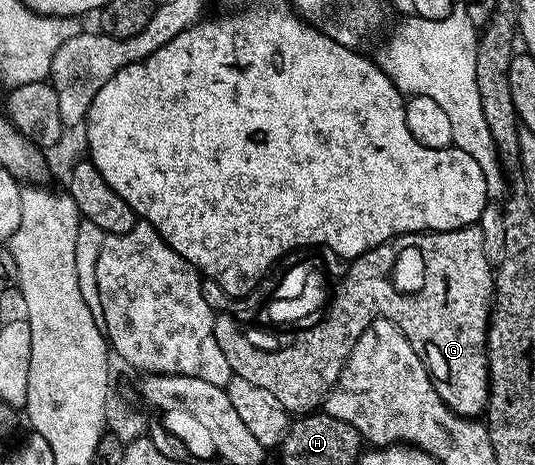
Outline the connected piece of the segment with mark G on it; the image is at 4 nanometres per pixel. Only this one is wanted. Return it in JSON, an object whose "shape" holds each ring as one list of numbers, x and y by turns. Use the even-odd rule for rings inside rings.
{"shape":[[477,225,472,227,461,227,460,229,456,229,455,231,432,231,429,233,415,233,413,235,397,235,394,239,389,239,387,243,381,243,379,247,374,247,370,251,366,251,363,255,358,256,357,259,353,260,349,264,350,267,346,271,346,280,343,281,342,284,339,285,338,288,333,288,332,291,332,298,329,300,328,306,325,308,324,314,326,313,326,316,323,317,322,320,319,321,319,323,314,323,311,325,310,328,307,329,307,331,302,331,299,333,298,336,295,337,294,340,291,341,290,344,287,345,287,347,278,347,275,349,275,351,265,351,262,347,257,347,256,344,252,343,248,336,241,335,240,332,238,332,237,327,239,327,236,324,236,320,233,319,228,313,218,313,214,316,214,333,216,335,216,345,220,345,221,352,224,353,224,358,227,359,228,365,230,366,231,372,235,375,239,375,245,381,248,381,254,386,259,386,262,389,264,389,267,393,267,395,270,396,270,398,276,402,279,406,283,408,286,412,289,413,310,413,313,412,315,409,321,408,323,404,326,402,326,394,330,392,331,389,334,388,335,383,338,382,338,378,340,377,340,373,344,369,344,365,346,364,347,357,350,356,350,350,352,349,352,345,355,341,360,337,360,333,364,333,366,331,366,328,369,327,370,322,373,319,381,318,384,319,391,319,395,325,399,327,399,329,402,330,404,333,404,337,408,337,408,345,412,345,412,349,416,349,416,353,419,355,420,358,422,358,422,363,426,367,427,373,430,374,430,380,434,383,434,388,436,389,436,393,440,393,440,397,444,401,444,405,448,405,448,409,452,409,457,415,465,415,467,417,478,417,483,414,486,410,486,402,488,401,488,397,490,396,490,375,486,371,486,325,490,318,490,304,494,298,494,272,492,270,492,261,489,257,486,256,484,253,484,237,482,236,482,230,478,228]]}

